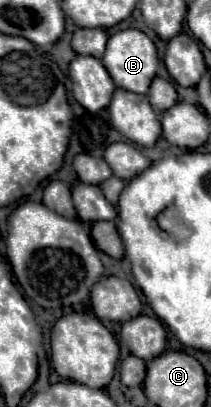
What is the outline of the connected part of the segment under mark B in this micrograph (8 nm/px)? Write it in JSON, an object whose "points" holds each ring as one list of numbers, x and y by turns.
{"points":[[128,28,128,30,120,30,116,34,110,36,108,44,106,44,106,52,102,56,102,64,104,68,110,72,114,84,118,88,124,88,128,92,138,92,138,94,146,94,150,88,152,78,156,76,156,68,158,68,158,54,156,54,156,46,154,42,140,30]]}

